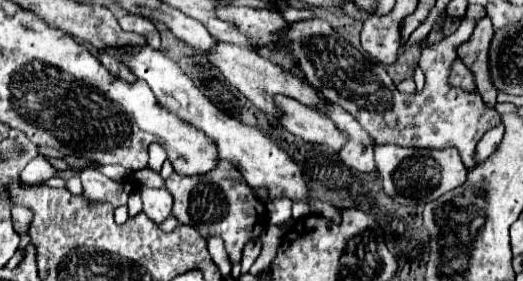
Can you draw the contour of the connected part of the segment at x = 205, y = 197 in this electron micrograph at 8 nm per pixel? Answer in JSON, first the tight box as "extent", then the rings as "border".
{"extent":[166,160,268,264],"border":[[[222,160],[220,168],[222,170],[214,170],[204,176],[182,176],[174,172],[166,180],[166,190],[174,196],[172,214],[178,218],[178,222],[192,224],[204,238],[220,236],[226,242],[230,262],[238,264],[244,244],[262,234],[268,216],[262,200],[258,202],[254,190],[248,186],[248,182],[244,182],[240,170],[234,168],[228,160]]]}

